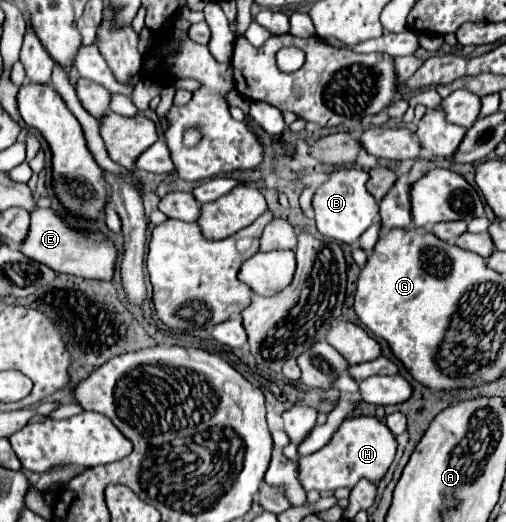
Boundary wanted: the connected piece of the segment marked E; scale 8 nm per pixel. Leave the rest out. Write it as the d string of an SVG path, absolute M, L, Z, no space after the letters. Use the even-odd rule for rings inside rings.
M40 208L32 212L30 232L24 244L20 244L20 252L30 256L32 260L48 264L56 272L102 280L102 282L110 282L114 278L114 266L118 258L116 244L102 230L74 228L64 218L60 218L52 208Z

